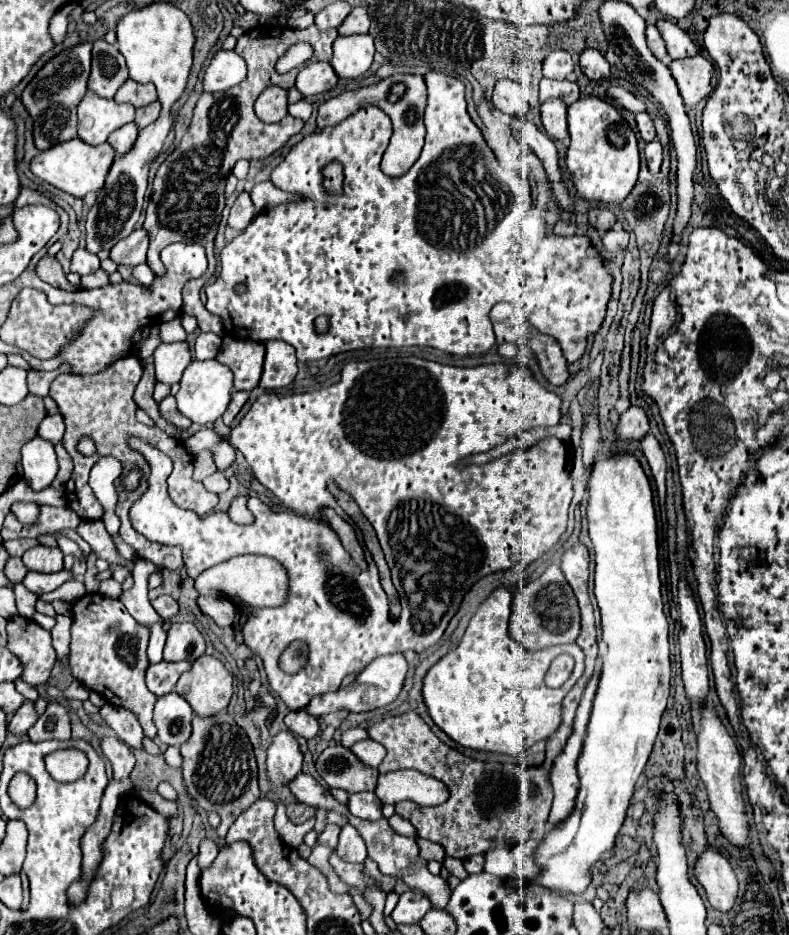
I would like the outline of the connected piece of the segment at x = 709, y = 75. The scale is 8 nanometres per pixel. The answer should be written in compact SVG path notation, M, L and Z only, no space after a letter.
M700 52L692 58L672 60L668 68L674 76L686 106L698 104L700 100L704 100L713 92L714 84L716 84L716 70L712 62L706 60Z

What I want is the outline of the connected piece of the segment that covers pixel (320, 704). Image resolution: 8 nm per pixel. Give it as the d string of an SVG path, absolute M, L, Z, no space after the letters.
M388 654L388 656L376 658L376 660L372 660L372 662L364 668L364 672L358 674L358 678L356 678L354 684L350 684L350 686L346 686L346 688L340 688L340 690L336 690L334 694L328 692L328 694L322 694L322 696L314 696L314 698L310 700L310 704L306 706L306 710L308 710L312 716L324 716L330 714L330 712L338 712L338 710L366 712L366 710L374 710L374 708L386 706L386 704L390 704L392 700L396 700L398 692L402 690L406 670L408 670L408 664L406 664L406 660L404 660L402 654Z

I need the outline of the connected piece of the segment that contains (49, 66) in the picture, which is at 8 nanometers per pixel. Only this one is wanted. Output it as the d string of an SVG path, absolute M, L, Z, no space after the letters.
M80 42L62 50L48 60L24 88L20 100L34 120L34 142L38 150L46 150L58 142L76 138L76 106L86 92L86 80L90 74L90 42Z

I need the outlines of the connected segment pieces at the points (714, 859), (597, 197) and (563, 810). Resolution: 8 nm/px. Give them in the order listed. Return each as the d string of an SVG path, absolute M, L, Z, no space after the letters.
M716 850L702 854L696 862L694 874L704 886L708 902L720 912L728 912L736 902L738 880L730 862Z
M590 96L568 108L568 132L572 142L566 152L566 168L578 196L600 204L622 204L636 186L640 170L638 142L628 122L614 106Z
M596 670L592 674L592 678L584 690L584 696L580 700L576 718L574 718L574 732L568 738L562 754L556 756L556 760L554 760L554 768L550 774L552 786L554 786L554 804L552 804L552 812L550 812L550 820L548 820L550 826L564 820L574 808L574 798L578 794L576 760L582 750L582 740L586 734L586 724L590 718L590 708L592 708L596 690L598 690L598 682L600 682L600 670Z

